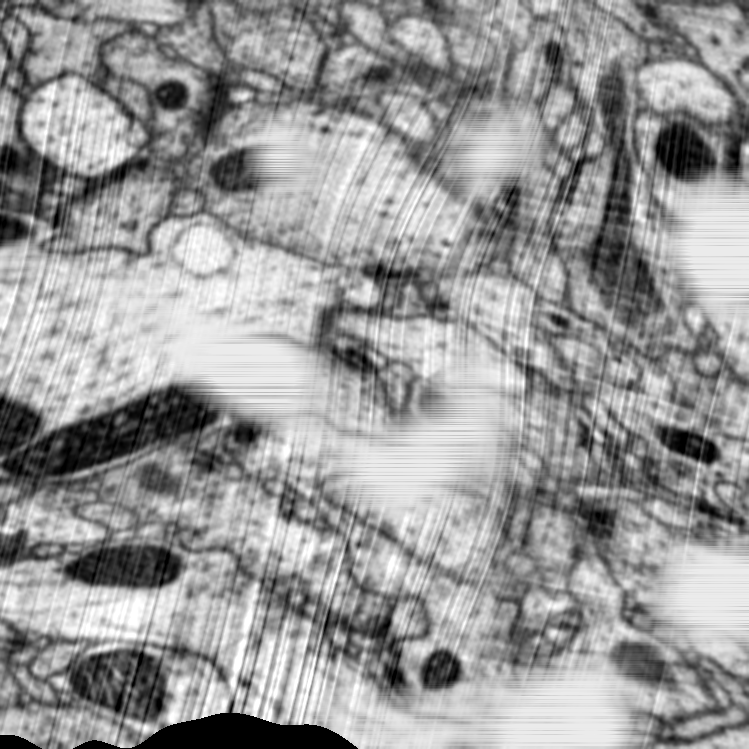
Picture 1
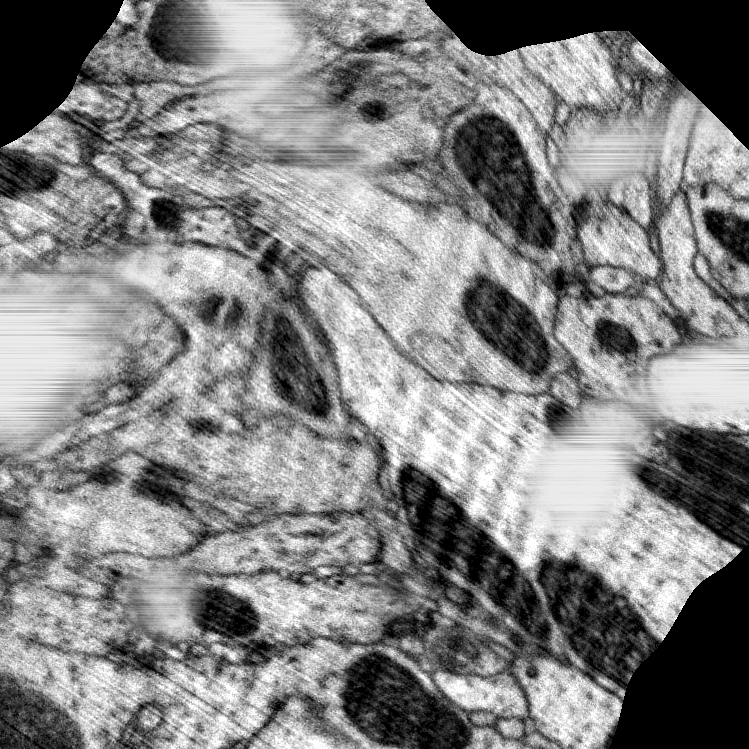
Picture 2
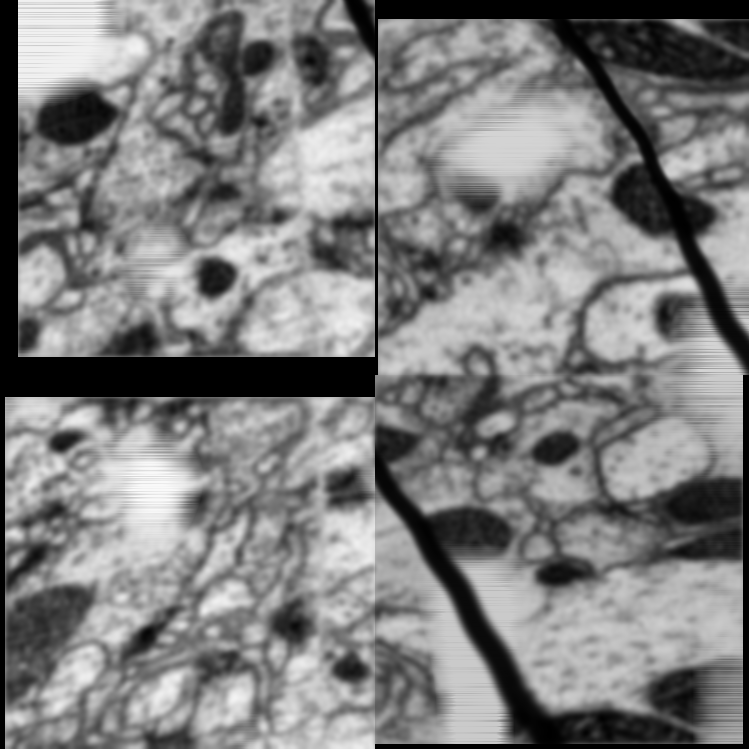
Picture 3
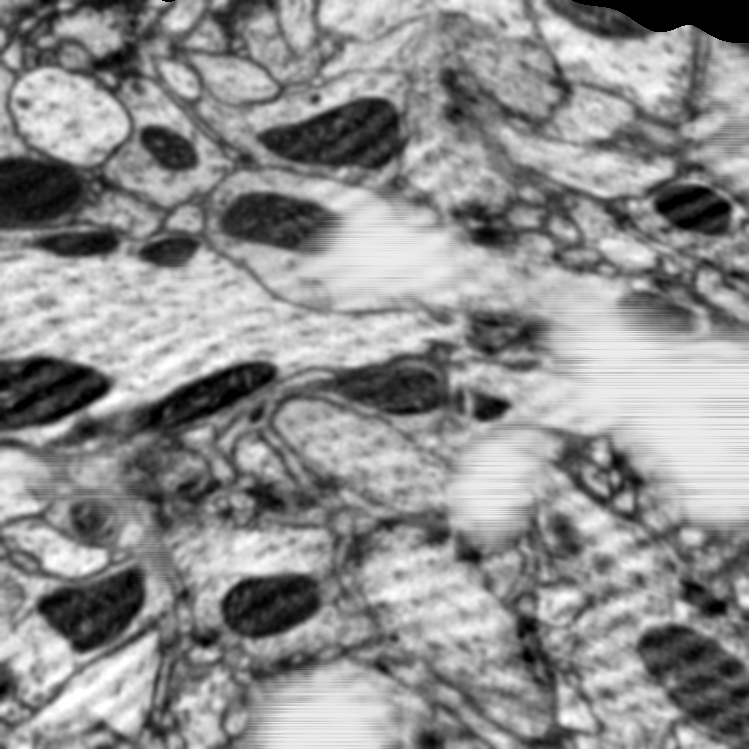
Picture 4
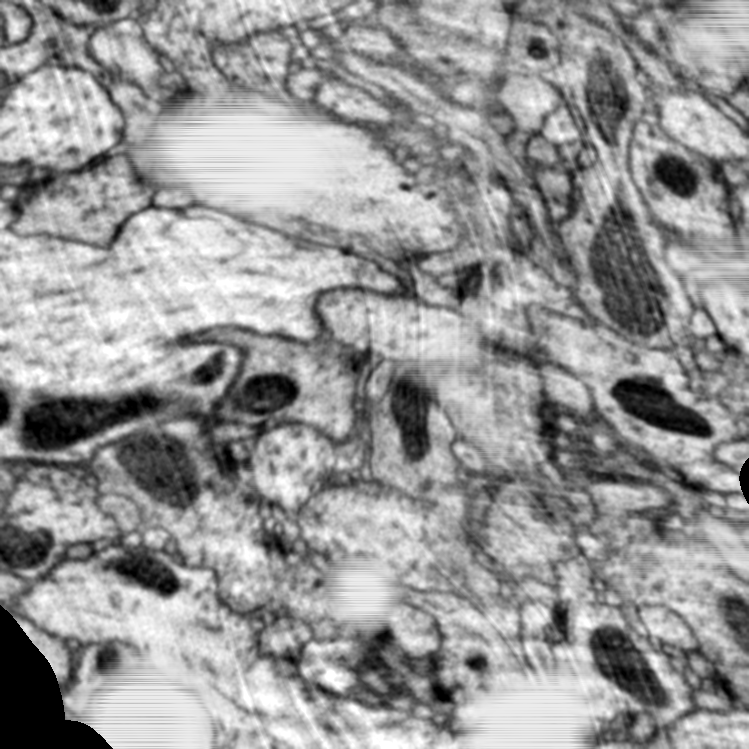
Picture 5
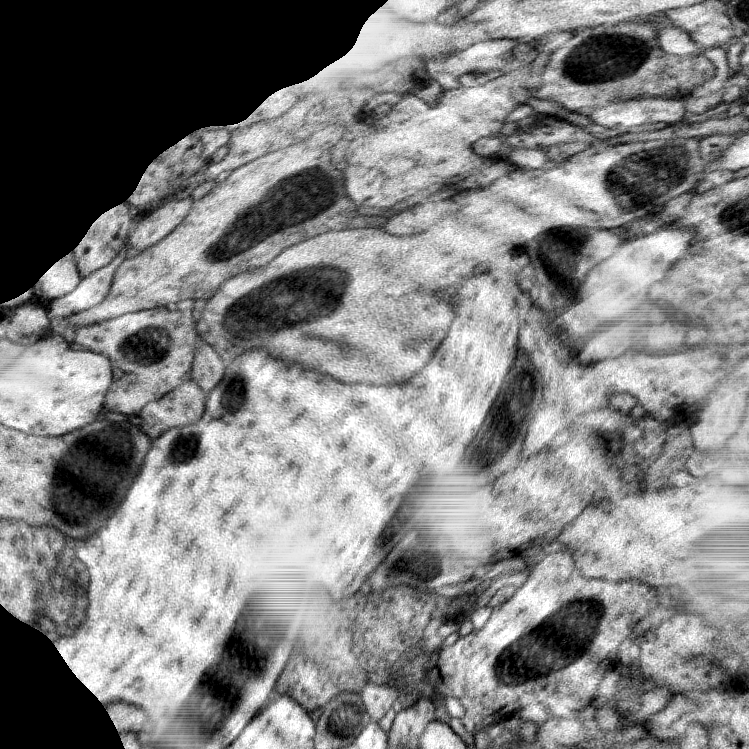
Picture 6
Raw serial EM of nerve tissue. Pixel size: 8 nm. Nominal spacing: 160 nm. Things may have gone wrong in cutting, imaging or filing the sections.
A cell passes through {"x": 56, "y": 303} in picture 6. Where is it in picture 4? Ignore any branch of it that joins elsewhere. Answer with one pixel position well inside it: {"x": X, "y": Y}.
{"x": 181, "y": 77}

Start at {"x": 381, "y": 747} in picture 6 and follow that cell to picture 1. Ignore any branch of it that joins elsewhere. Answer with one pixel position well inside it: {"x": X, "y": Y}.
{"x": 41, "y": 520}

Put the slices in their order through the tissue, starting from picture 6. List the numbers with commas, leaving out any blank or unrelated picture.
6, 4, 2, 3, 1, 5

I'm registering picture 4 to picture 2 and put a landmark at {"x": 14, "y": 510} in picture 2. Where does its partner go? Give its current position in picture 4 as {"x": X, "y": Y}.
{"x": 501, "y": 642}

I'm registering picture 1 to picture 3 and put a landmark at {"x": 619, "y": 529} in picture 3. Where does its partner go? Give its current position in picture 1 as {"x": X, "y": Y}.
{"x": 118, "y": 196}

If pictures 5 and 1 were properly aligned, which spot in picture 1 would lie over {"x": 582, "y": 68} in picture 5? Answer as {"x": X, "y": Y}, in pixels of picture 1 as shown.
{"x": 592, "y": 53}

